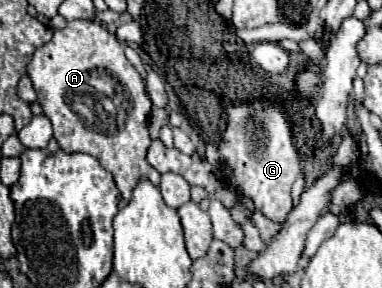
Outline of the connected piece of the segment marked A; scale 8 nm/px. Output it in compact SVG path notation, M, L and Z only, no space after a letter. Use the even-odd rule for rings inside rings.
M74 20L62 30L54 30L52 40L34 52L28 64L28 76L62 150L84 152L98 158L100 164L112 172L124 200L130 200L142 176L154 186L160 184L160 174L152 166L148 168L146 162L146 150L150 146L146 122L152 110L146 82L126 60L124 46L110 36L106 28L92 20ZM96 80L120 80L116 86L116 92L120 90L120 108L114 118L110 116L112 112L104 108L104 100L114 96L104 94L106 88L96 84Z

